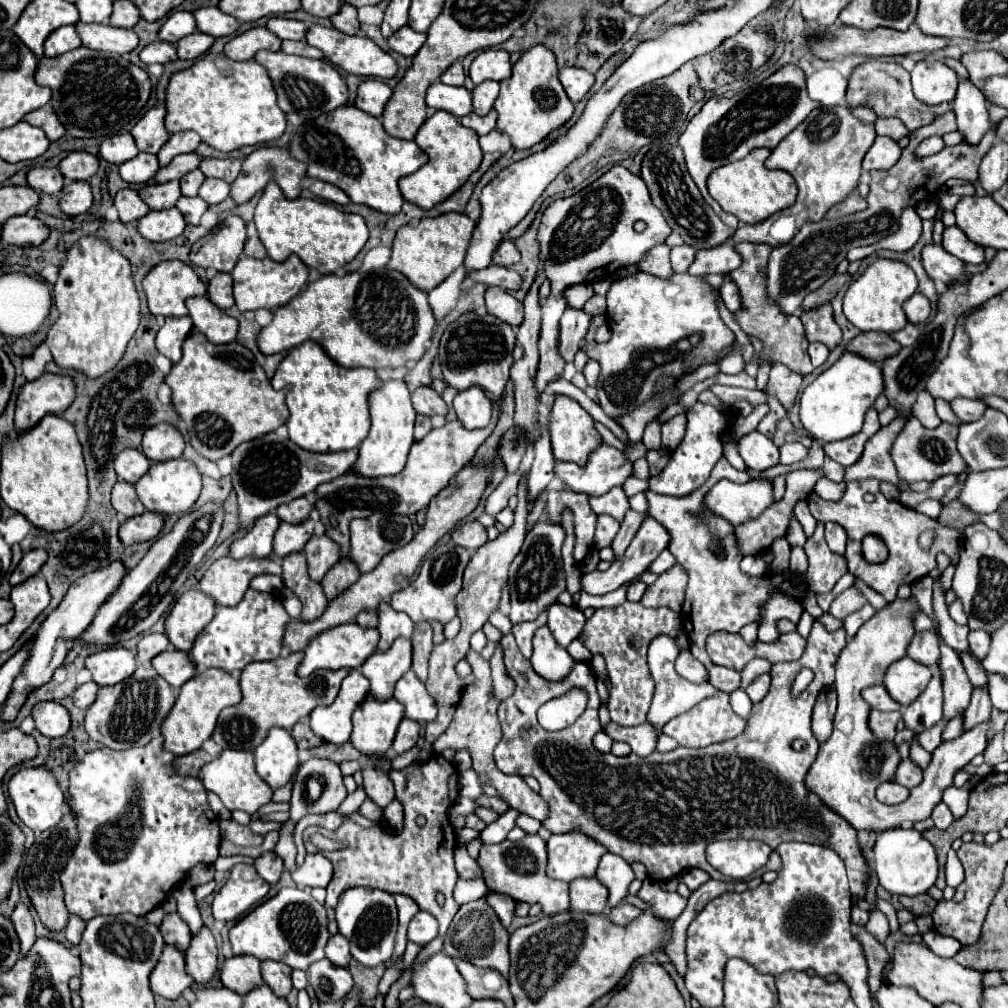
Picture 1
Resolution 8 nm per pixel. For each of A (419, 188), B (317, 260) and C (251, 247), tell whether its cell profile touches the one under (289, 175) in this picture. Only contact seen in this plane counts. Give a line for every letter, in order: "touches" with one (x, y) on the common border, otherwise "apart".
A: apart
B: touches (281, 190)
C: apart

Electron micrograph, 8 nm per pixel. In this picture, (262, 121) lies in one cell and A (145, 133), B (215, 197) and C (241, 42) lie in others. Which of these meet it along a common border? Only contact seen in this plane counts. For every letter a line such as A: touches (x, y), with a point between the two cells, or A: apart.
A: touches (164, 119)
B: apart
C: touches (235, 59)

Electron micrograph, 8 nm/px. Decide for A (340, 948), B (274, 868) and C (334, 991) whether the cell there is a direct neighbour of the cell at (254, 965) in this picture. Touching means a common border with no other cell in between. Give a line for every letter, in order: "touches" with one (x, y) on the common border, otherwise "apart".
A: apart
B: apart
C: apart

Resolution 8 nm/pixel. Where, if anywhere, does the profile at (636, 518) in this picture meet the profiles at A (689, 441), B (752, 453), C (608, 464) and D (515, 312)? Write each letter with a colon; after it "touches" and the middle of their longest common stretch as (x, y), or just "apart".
A: apart
B: apart
C: apart
D: apart

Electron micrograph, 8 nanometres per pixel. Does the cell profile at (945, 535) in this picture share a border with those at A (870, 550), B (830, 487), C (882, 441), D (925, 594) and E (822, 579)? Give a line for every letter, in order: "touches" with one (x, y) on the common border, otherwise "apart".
A: touches (884, 545)
B: touches (829, 499)
C: touches (863, 479)
D: touches (919, 579)
E: touches (847, 563)

